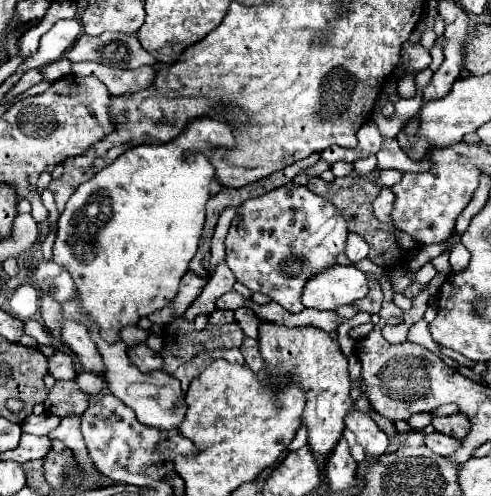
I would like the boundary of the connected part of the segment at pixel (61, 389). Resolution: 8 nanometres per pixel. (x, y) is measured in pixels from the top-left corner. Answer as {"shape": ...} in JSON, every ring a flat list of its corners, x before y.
{"shape":[[56,382,44,400,44,408,50,414,56,414,60,418,82,414,88,406,88,394,84,394,74,382]]}

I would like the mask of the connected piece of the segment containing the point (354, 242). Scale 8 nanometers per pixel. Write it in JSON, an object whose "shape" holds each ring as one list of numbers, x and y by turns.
{"shape":[[350,234,348,240,346,240,346,256,348,256,348,260,352,264,356,264,362,258,366,258,368,256,368,244,366,244,366,240,362,236,358,236,358,234]]}

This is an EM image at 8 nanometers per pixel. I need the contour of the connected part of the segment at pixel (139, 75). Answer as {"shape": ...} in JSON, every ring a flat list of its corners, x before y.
{"shape":[[78,62,78,64,72,64,72,74,96,76,100,82,106,84,112,96,120,96,120,94,148,88,156,70,152,66,142,66,138,70,120,70,120,68,110,68,98,62]]}

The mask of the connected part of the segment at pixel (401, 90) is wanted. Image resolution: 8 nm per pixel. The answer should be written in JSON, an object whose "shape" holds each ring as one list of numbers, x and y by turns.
{"shape":[[410,72,410,74,406,74,404,78,400,78,400,82,398,82,398,94,400,94,402,98,414,96,414,92,416,92,414,78,416,78,416,72]]}

